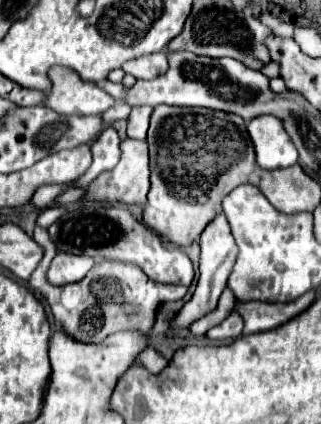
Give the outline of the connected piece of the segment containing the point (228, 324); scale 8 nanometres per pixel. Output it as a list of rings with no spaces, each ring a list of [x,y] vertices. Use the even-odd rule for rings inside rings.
[[[233,312],[231,318],[223,320],[223,324],[211,328],[207,336],[209,338],[237,338],[241,332],[243,332],[243,318],[237,312]]]

